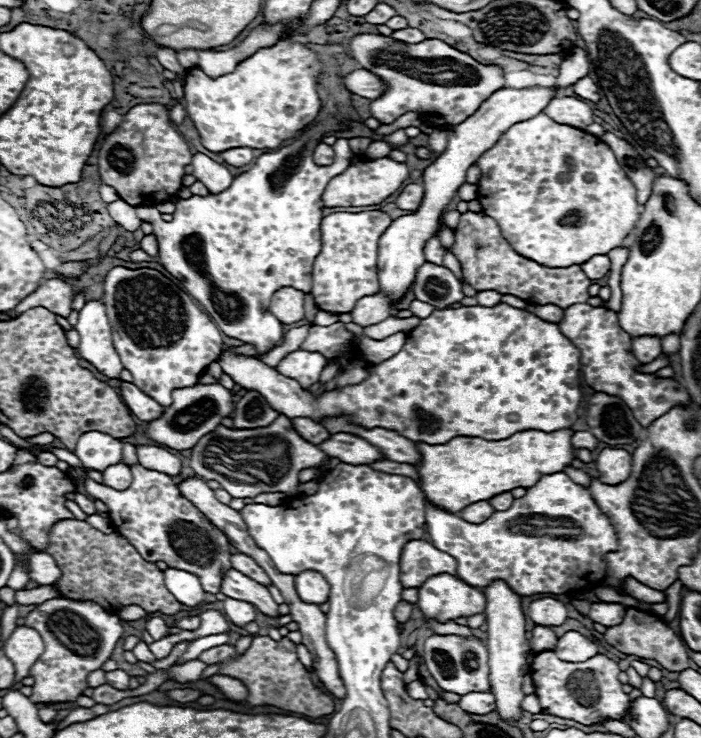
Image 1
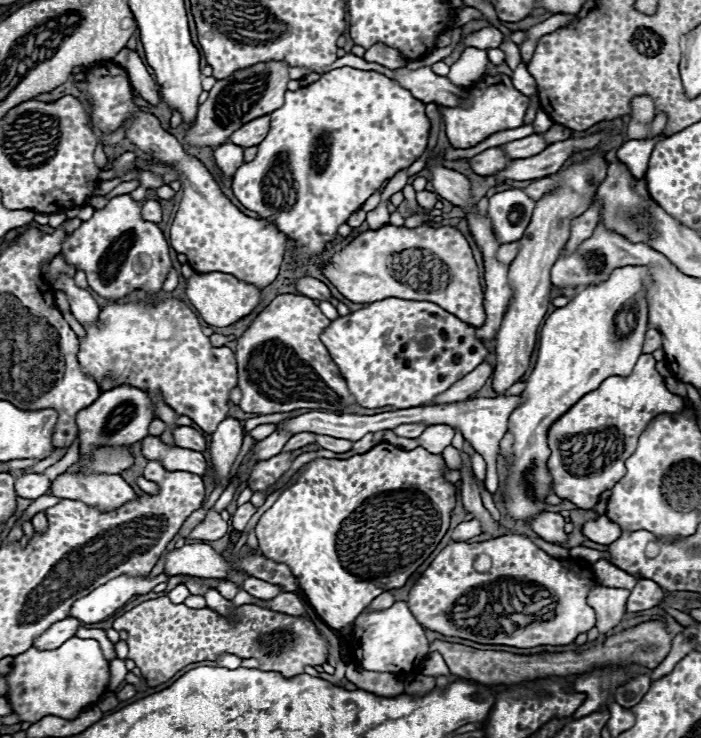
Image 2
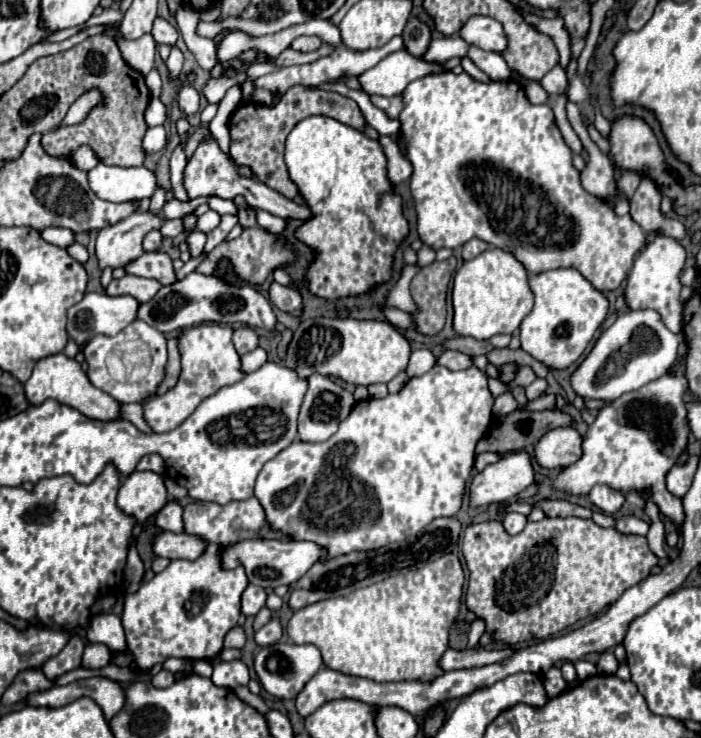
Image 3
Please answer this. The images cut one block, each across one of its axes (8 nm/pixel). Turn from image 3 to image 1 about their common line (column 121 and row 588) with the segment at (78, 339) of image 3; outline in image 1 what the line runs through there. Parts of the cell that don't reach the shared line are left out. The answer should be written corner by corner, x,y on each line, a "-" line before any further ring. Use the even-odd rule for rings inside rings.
314,570
302,572
294,578
294,584
296,584
296,592
302,598
302,602
324,604
330,598
330,584
320,572
314,572

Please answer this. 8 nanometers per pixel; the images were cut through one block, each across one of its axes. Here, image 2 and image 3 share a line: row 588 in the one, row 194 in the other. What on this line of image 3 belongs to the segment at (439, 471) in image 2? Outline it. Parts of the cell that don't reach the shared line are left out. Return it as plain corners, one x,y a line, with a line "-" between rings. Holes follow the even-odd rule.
308,116
300,120
288,134
284,162
292,182
296,182
298,192
314,212
314,218
304,222
296,232
304,244
316,250
316,260
308,270
310,292
334,300
342,296
364,294
372,284
386,282
394,252
408,234
408,222
402,214
402,200
392,192
392,186
386,178
386,156
378,140
366,138
360,130
336,122
334,118

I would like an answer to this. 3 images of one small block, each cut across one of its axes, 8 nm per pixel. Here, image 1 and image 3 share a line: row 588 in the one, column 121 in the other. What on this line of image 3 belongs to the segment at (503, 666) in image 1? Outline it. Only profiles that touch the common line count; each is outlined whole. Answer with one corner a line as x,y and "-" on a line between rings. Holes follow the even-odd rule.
132,472
128,480
120,484
116,498
118,508
138,522
154,516
166,502
168,492
162,476
156,472

